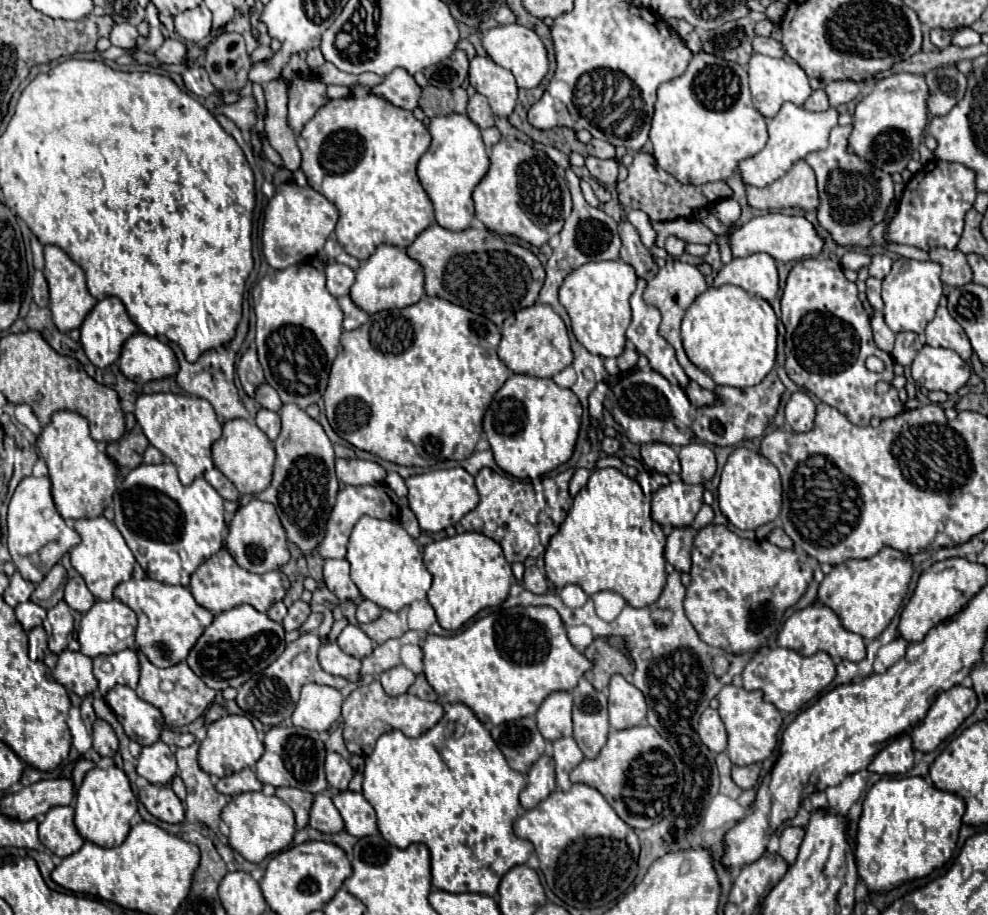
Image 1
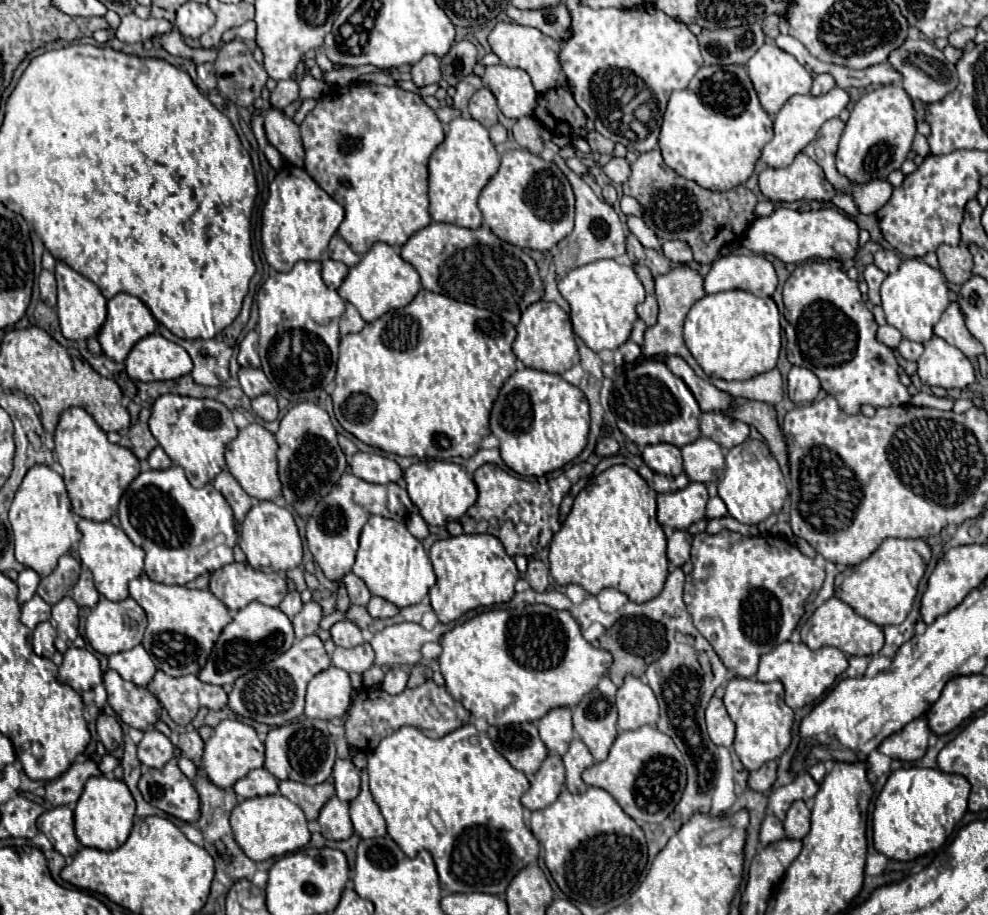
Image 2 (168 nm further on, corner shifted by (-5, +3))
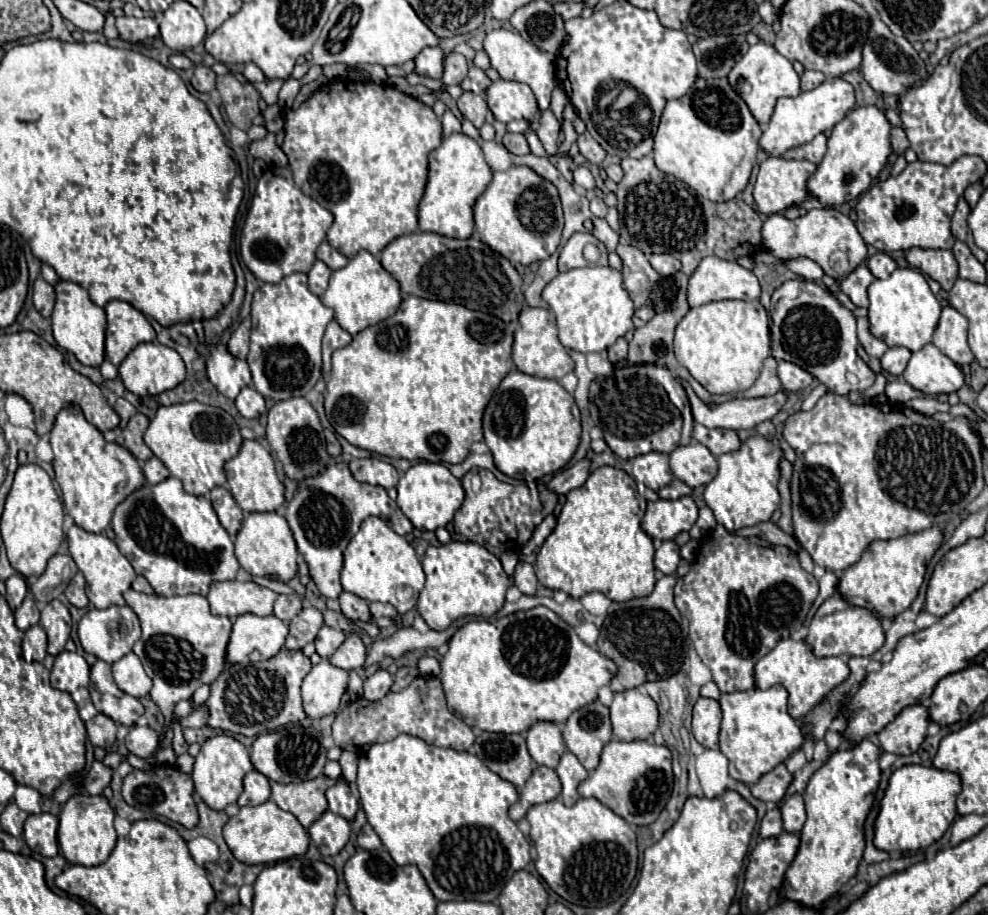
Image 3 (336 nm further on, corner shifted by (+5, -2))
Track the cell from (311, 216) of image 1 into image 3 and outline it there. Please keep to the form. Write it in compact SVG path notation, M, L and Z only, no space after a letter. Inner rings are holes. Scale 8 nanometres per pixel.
M271 167L257 183L241 233L241 257L253 275L265 283L277 283L295 271L307 273L317 261L315 251L331 223L333 215L295 185L289 169Z

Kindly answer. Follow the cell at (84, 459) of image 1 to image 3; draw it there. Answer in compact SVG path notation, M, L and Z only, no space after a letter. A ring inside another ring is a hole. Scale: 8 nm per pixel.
M75 405L59 411L51 429L51 447L55 453L55 481L61 487L67 513L81 529L101 533L111 523L113 509L133 489L145 485L145 477L137 459L121 445L107 443L97 427L93 427Z

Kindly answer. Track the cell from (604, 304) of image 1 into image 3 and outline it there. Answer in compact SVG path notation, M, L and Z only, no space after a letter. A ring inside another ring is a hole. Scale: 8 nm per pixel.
M591 265L559 273L543 289L543 299L557 317L559 341L567 349L579 353L601 353L633 329L633 301L623 289L623 279L617 269Z

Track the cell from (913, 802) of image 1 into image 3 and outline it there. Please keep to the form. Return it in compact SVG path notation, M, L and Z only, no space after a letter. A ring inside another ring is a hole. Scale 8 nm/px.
M905 765L889 777L889 785L879 803L879 815L875 819L873 845L881 851L917 851L925 849L949 829L957 817L955 799L961 793L961 779L955 773L939 771L935 767Z

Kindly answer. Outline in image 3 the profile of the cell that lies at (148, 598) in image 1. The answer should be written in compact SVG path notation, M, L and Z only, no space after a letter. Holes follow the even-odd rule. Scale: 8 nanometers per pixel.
M129 589L125 595L127 605L137 613L143 635L135 643L133 653L141 659L145 671L153 679L151 699L169 721L177 701L189 699L199 685L213 683L225 667L225 645L229 641L231 621L213 615L203 595L145 595Z

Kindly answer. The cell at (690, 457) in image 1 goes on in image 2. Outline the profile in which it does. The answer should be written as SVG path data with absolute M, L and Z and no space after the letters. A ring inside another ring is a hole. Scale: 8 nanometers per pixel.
M697 438L681 448L683 466L691 482L715 482L725 472L725 458L721 446L711 438Z

